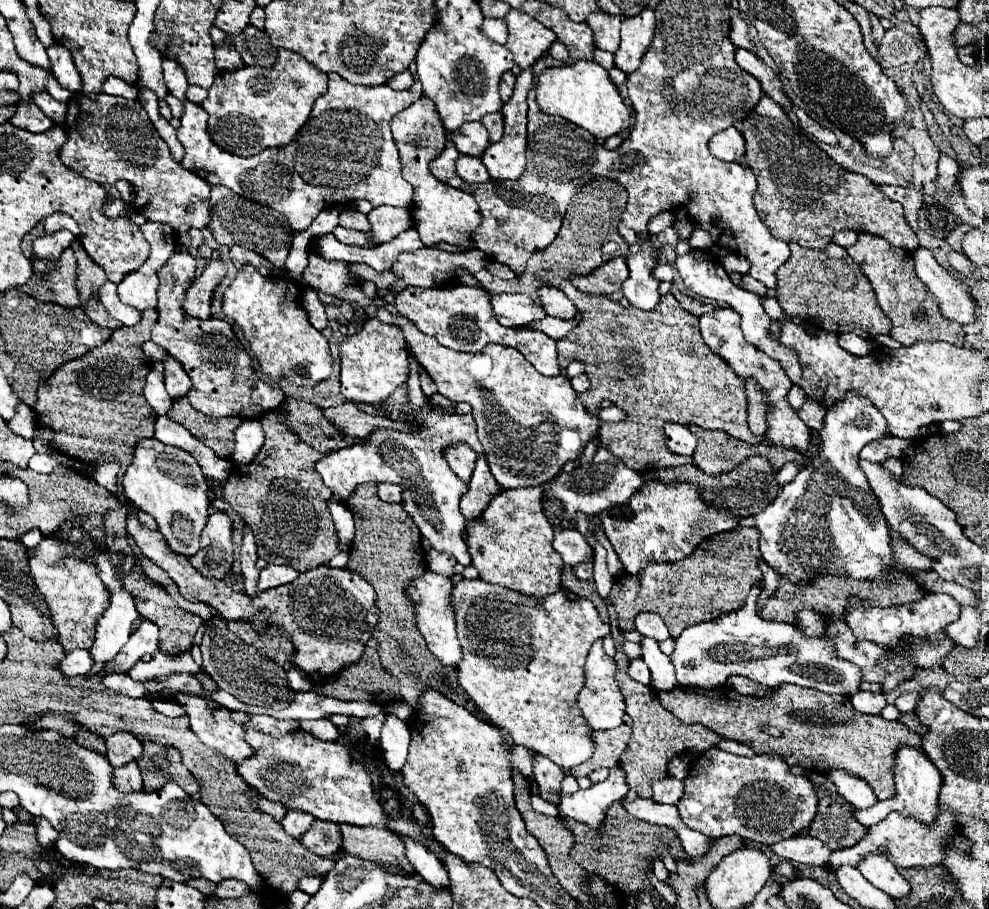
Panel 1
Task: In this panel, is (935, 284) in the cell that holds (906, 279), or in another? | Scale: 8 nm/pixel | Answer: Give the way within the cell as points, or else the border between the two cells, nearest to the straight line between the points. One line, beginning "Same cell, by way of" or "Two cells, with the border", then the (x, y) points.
Two cells, with the border (912, 252), (915, 273), (922, 281), (922, 284), (924, 284), (926, 294), (933, 296), (934, 300), (937, 300), (942, 316), (951, 321)

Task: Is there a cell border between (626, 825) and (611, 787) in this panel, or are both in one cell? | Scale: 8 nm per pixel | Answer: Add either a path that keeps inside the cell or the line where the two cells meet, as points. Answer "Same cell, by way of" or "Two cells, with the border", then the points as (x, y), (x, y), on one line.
Two cells, with the border (562, 818), (576, 819), (586, 823), (591, 829), (600, 829), (603, 819), (606, 817), (606, 810), (614, 802), (622, 800)

